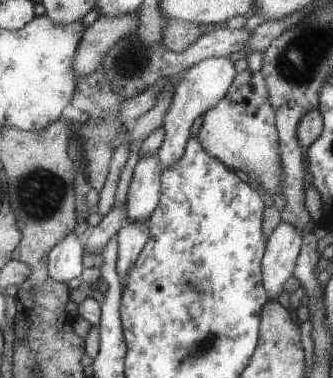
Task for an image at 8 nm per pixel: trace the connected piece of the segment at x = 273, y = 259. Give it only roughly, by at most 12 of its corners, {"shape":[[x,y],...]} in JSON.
{"shape":[[280,222],[261,260],[262,286],[283,300],[302,249],[302,231]]}

